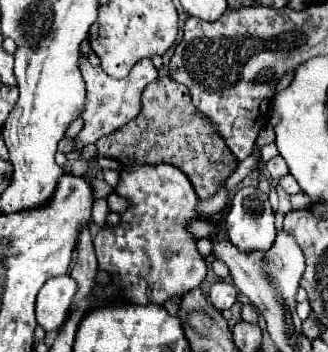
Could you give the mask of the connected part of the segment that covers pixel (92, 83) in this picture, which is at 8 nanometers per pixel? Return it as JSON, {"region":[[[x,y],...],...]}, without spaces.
{"region":[[[81,57],[81,75],[87,83],[87,105],[83,117],[83,129],[75,137],[75,153],[81,153],[85,145],[95,143],[99,137],[109,135],[117,131],[121,125],[129,123],[139,113],[139,101],[143,89],[157,79],[157,69],[151,63],[151,59],[141,59],[135,63],[131,73],[125,79],[111,79],[107,73],[103,73],[101,67],[91,67],[85,57]]]}

